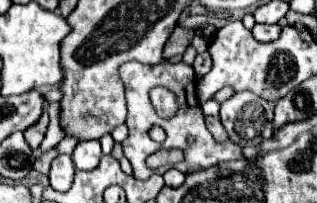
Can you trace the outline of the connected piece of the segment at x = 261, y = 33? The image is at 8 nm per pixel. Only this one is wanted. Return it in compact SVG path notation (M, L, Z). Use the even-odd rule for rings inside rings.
M255 25L251 33L257 41L265 43L265 41L275 41L279 37L279 31L281 31L279 25Z

